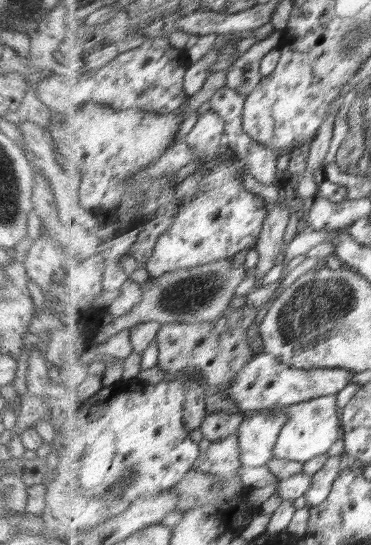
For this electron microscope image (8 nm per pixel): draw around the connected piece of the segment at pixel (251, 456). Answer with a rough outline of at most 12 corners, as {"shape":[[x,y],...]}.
{"shape":[[254,413],[237,435],[244,467],[276,457],[290,413]]}

